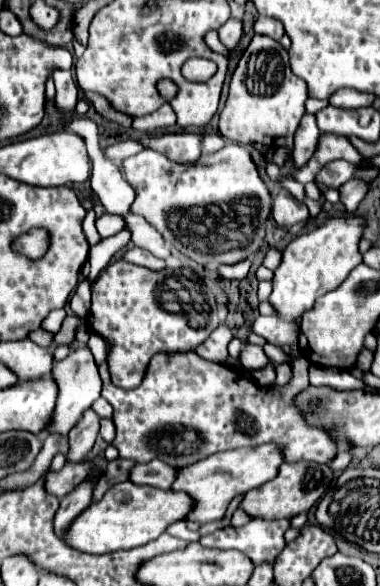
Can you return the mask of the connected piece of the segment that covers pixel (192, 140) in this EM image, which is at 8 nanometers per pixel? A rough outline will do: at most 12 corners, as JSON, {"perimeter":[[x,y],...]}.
{"perimeter":[[193,133],[143,137],[145,149],[175,163],[201,157],[201,137]]}

